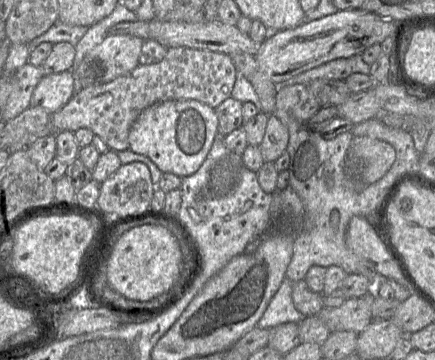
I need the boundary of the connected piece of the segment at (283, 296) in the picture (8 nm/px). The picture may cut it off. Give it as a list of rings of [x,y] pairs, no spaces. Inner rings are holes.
[[[285,277],[260,318],[257,324],[259,328],[271,329],[275,326],[290,322],[299,324],[305,319],[306,316],[294,306],[292,288],[293,282]]]

